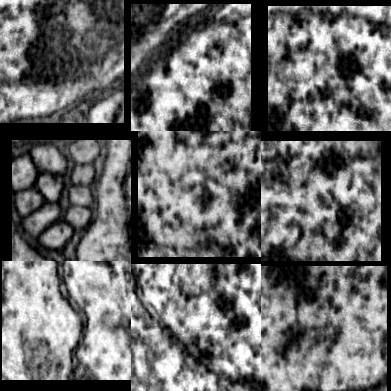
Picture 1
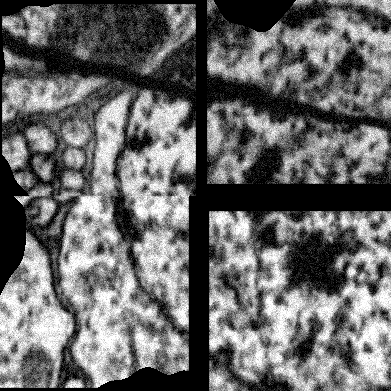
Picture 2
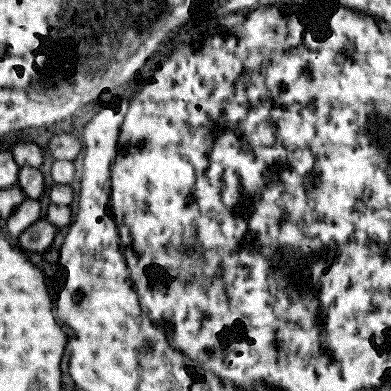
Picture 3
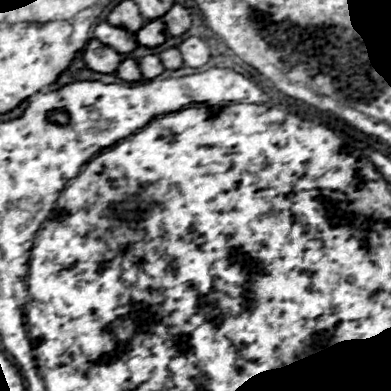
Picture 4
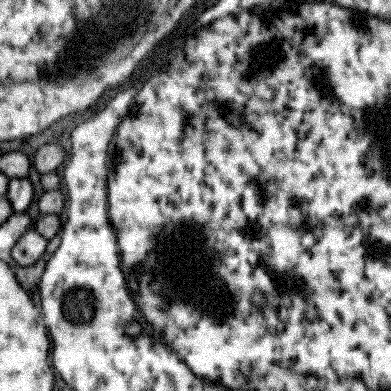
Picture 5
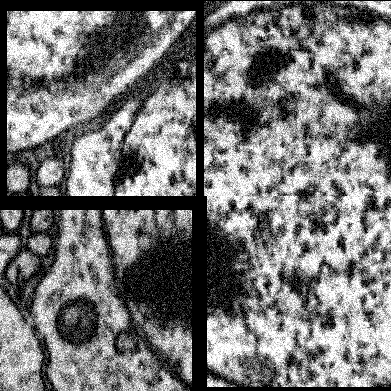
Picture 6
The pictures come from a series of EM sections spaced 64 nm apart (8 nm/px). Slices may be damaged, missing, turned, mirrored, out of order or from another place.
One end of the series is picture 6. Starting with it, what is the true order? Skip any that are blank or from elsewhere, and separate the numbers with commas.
6, 5, 4, 3, 2, 1

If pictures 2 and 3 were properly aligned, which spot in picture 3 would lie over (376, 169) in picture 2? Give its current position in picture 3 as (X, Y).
(359, 197)

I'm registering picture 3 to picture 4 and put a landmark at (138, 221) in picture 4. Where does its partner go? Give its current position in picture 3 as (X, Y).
(201, 258)

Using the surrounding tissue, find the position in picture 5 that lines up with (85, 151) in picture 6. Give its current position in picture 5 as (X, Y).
(79, 141)

